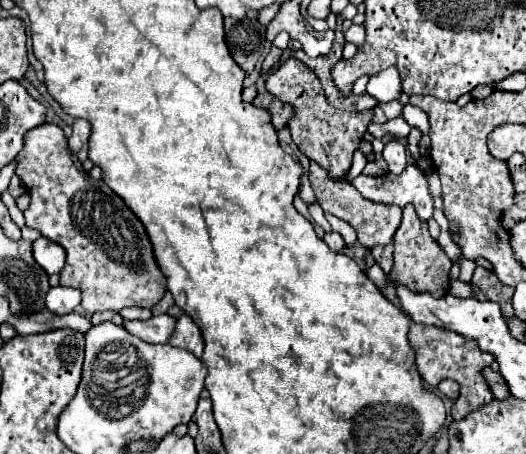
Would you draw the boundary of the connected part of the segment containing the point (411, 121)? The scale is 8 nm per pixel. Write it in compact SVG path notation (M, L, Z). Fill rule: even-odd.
M408 103L408 105L404 107L404 111L402 111L402 117L408 121L408 125L418 127L424 135L428 133L428 119L426 119L424 111L420 111L418 107L414 107L414 105Z

